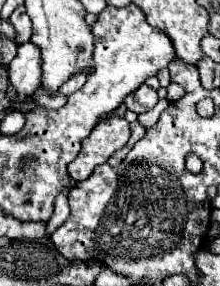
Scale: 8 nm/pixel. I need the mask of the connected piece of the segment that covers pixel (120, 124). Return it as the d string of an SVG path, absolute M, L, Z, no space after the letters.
M112 115L102 119L94 131L82 141L82 149L78 157L68 165L70 177L80 183L84 181L96 165L102 165L110 159L110 155L122 149L130 139L130 123L124 117Z

